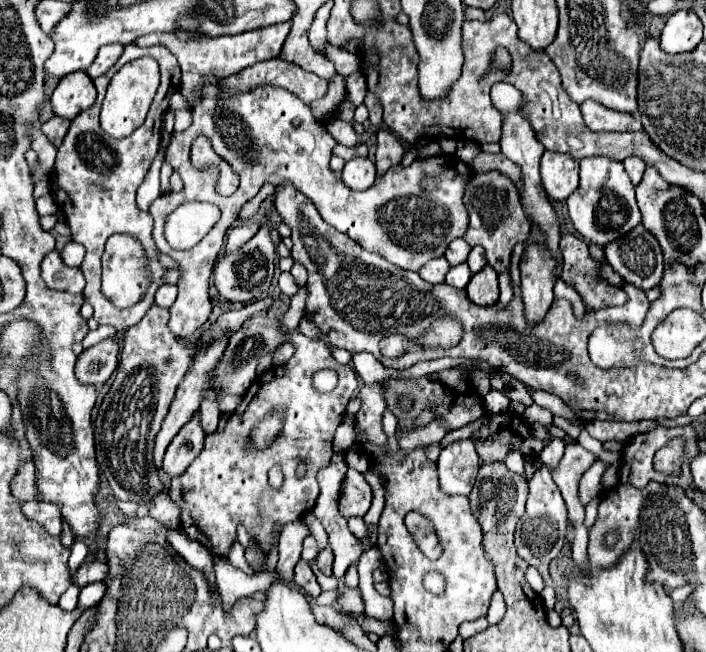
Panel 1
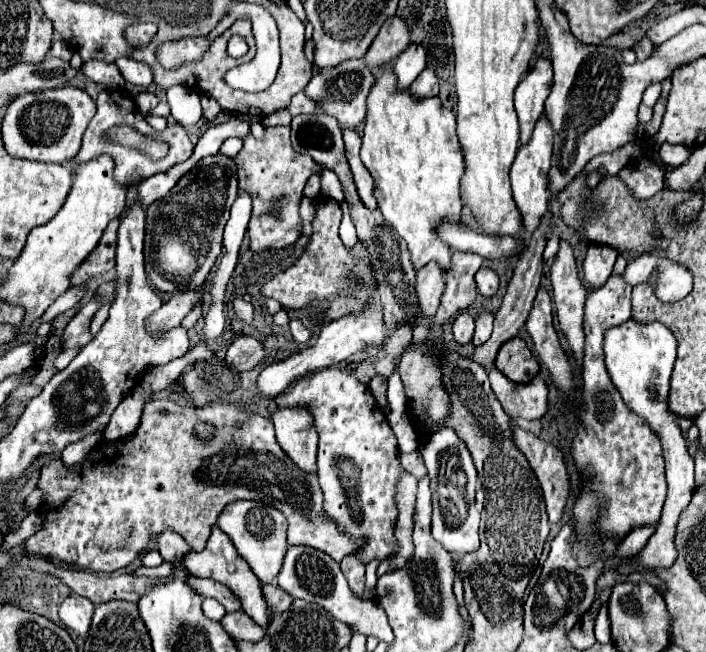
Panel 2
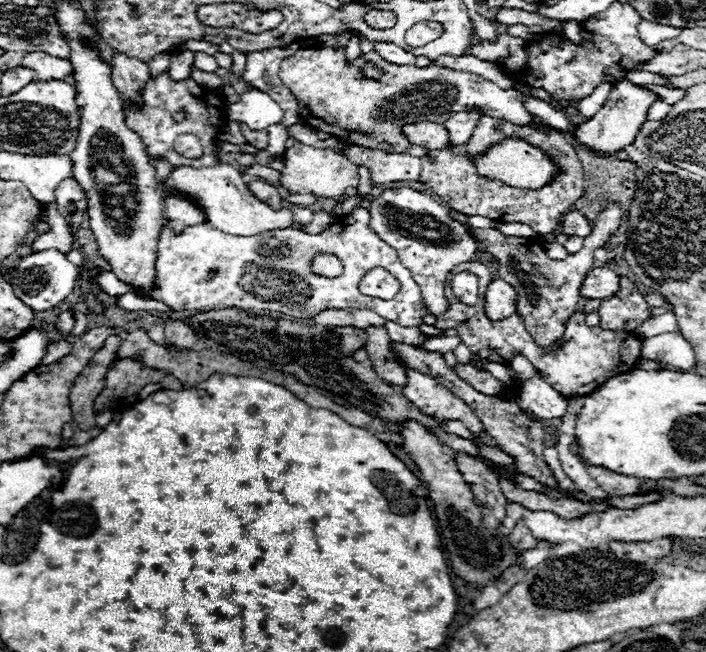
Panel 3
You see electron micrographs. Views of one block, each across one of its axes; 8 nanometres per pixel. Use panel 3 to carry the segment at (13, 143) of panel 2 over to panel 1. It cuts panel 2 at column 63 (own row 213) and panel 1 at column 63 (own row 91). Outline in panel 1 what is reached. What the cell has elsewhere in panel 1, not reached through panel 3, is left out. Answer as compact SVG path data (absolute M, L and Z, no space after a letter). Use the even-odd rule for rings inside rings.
M70 72L64 76L50 96L54 114L72 120L96 100L96 88L86 72Z

